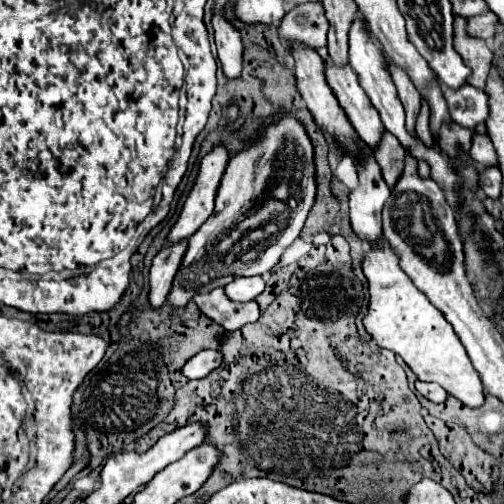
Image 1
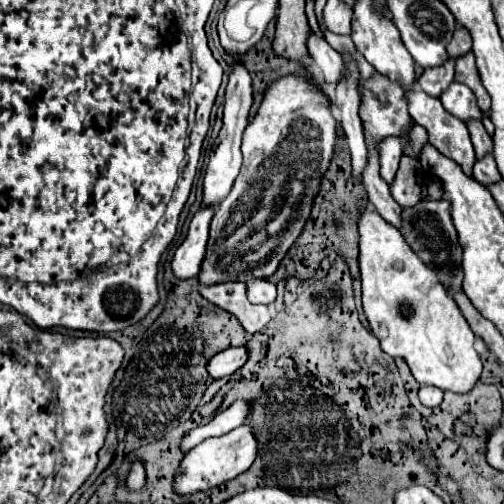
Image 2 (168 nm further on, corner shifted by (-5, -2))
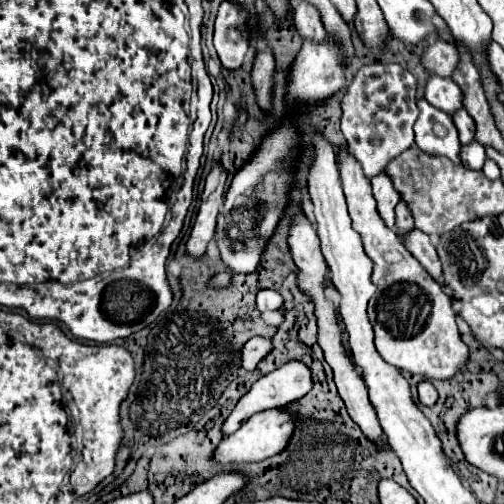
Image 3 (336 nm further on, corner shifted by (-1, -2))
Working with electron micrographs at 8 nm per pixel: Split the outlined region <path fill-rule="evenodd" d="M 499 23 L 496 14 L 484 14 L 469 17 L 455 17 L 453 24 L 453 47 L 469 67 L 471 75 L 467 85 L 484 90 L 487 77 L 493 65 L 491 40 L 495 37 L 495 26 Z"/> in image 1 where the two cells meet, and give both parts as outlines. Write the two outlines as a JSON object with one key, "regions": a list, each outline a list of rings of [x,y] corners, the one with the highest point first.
{"regions":[[[[486,12],[484,14],[475,15],[475,17],[469,17],[467,20],[466,31],[468,36],[477,37],[477,39],[491,44],[491,40],[495,37],[495,26],[499,23],[499,19],[496,14],[492,12]]],[[[454,18],[453,47],[462,58],[464,65],[471,70],[467,85],[484,90],[493,65],[493,52],[487,42],[468,36],[466,26],[466,18]]]]}

